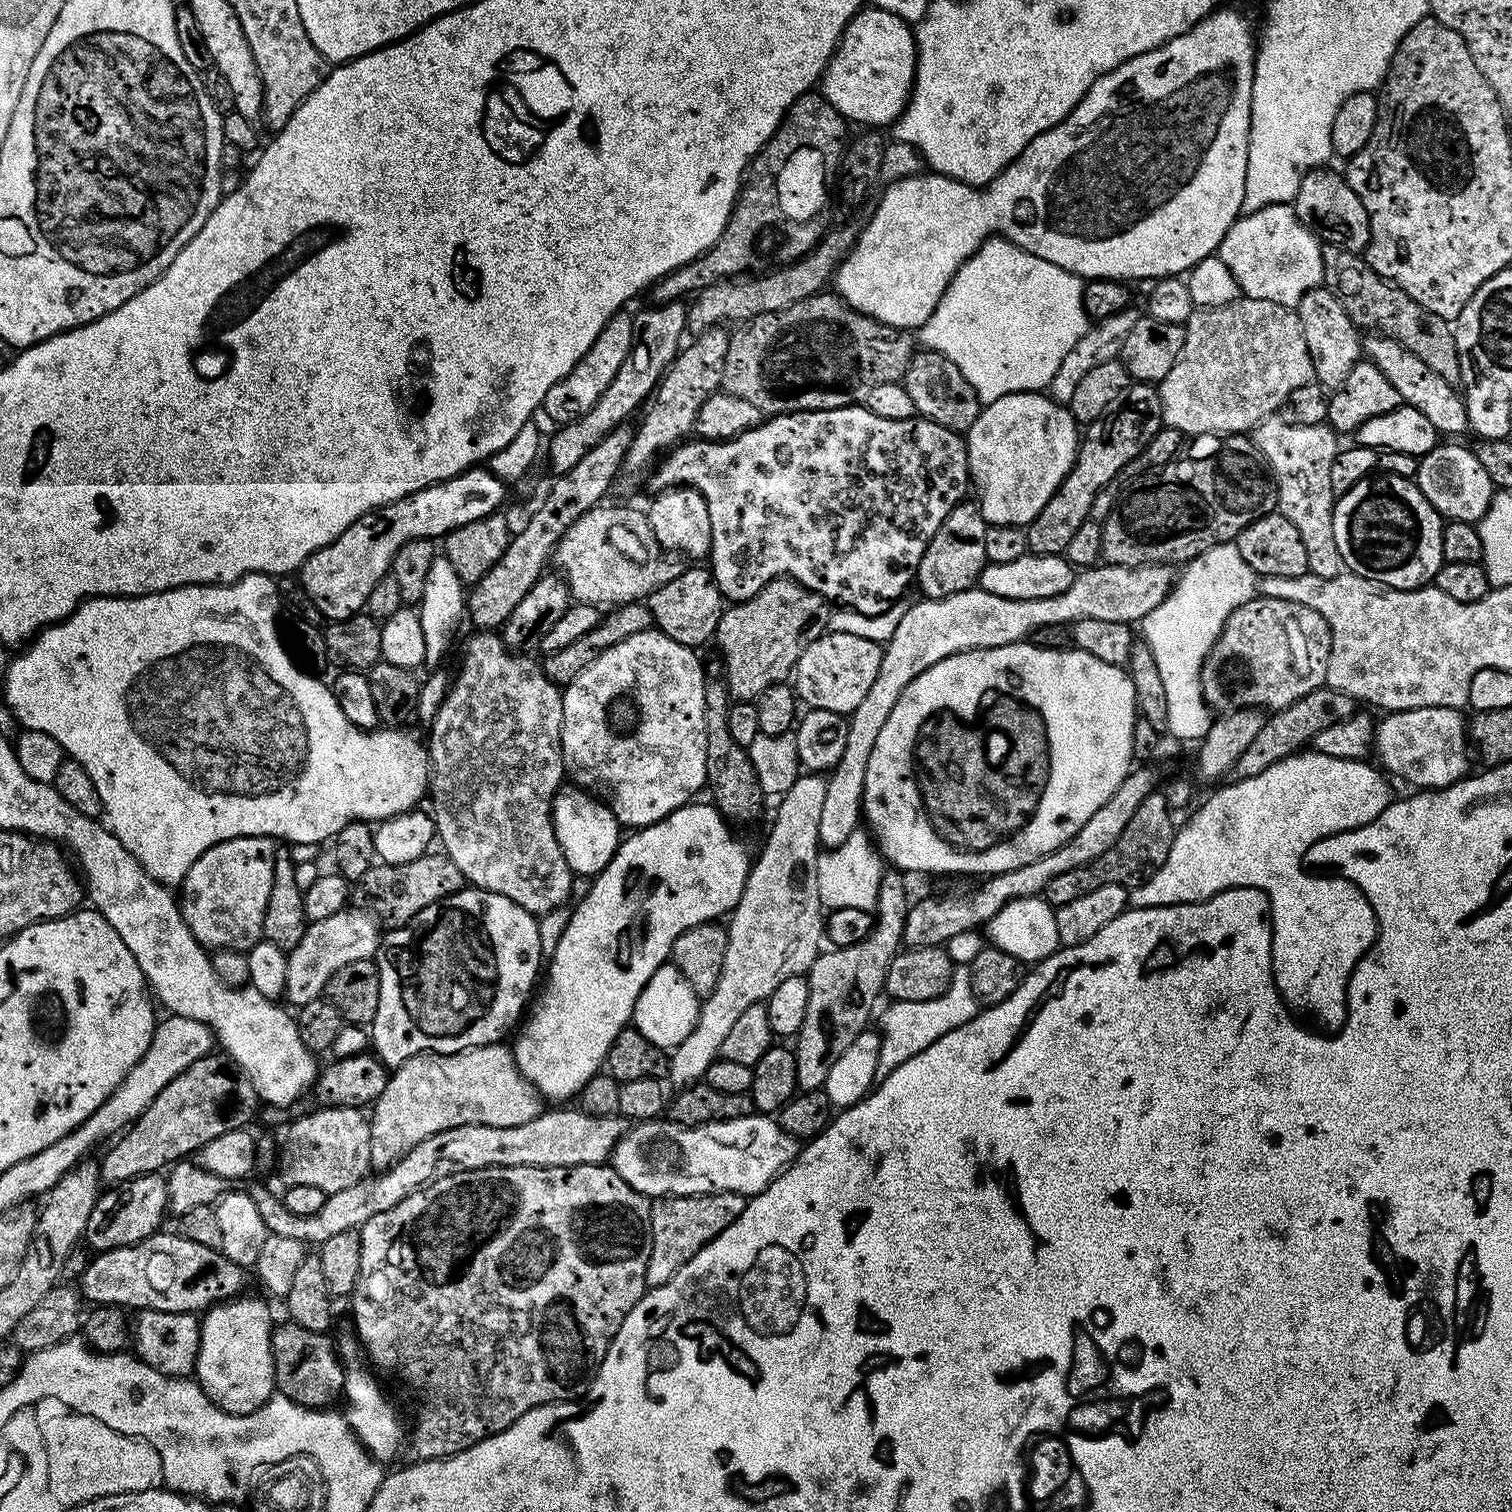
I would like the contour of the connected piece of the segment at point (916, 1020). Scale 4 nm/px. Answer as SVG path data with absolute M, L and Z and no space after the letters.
M956 964L951 978L951 986L944 995L926 1002L893 1001L890 1008L883 1014L879 1026L881 1033L878 1069L875 1070L875 1085L885 1081L890 1074L902 1066L914 1055L921 1053L942 1034L964 1025L976 1016L980 1005L973 996L970 987L969 964Z

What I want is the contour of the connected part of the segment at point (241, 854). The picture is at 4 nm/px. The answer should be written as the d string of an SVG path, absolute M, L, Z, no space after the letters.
M239 836L210 846L210 850L206 850L206 854L202 854L198 862L190 866L182 881L184 893L179 893L178 903L190 934L194 934L194 938L205 949L246 954L254 945L261 943L266 902L270 902L270 890L274 882L274 862L278 855L276 847L277 841L271 836Z

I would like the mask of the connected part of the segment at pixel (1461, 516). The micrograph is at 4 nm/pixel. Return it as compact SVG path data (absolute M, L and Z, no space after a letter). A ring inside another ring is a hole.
M1460 442L1437 443L1436 447L1429 450L1427 454L1419 457L1414 482L1441 517L1448 520L1479 522L1487 514L1494 495L1490 474L1482 470L1482 462L1478 462L1471 447L1463 448Z

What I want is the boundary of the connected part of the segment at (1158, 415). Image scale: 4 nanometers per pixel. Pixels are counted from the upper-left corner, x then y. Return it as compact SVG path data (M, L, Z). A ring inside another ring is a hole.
M1143 382L1129 383L1123 400L1083 429L1080 446L1076 449L1076 461L1072 463L1060 489L1027 524L1029 553L1033 556L1064 554L1078 528L1091 517L1094 498L1098 498L1102 486L1116 479L1131 460L1140 456L1142 449L1160 433L1163 424L1159 391Z

